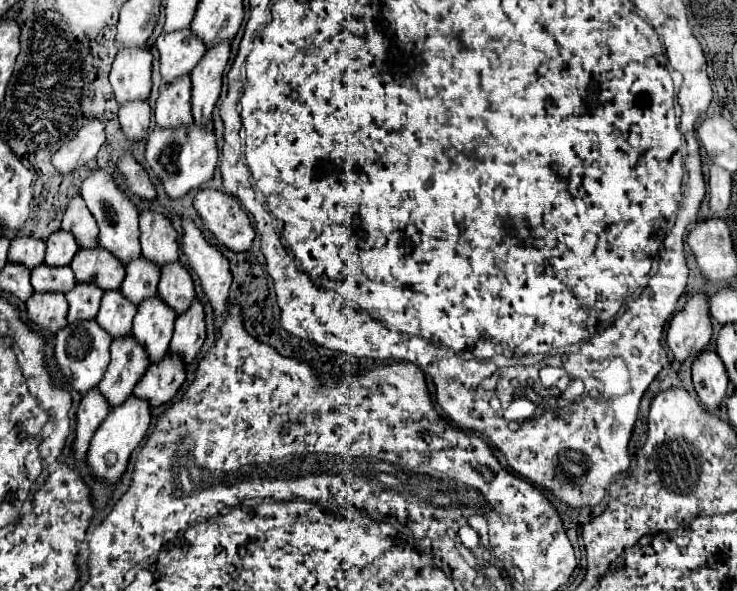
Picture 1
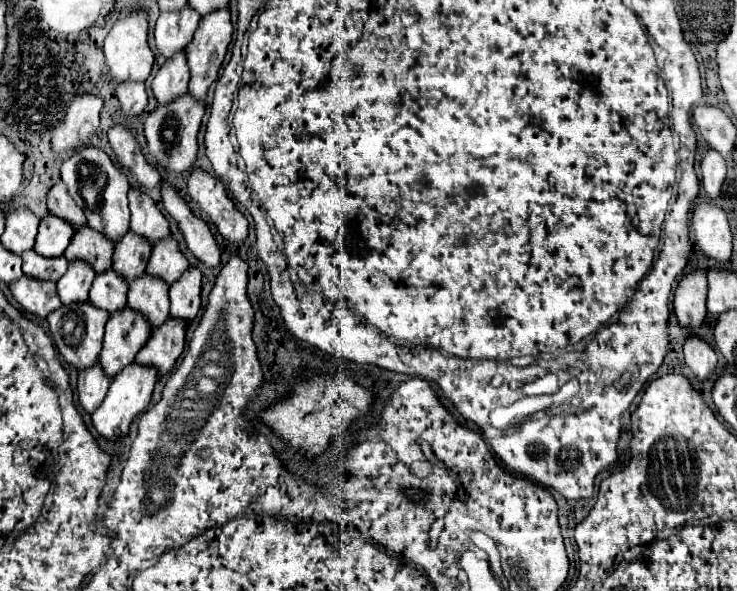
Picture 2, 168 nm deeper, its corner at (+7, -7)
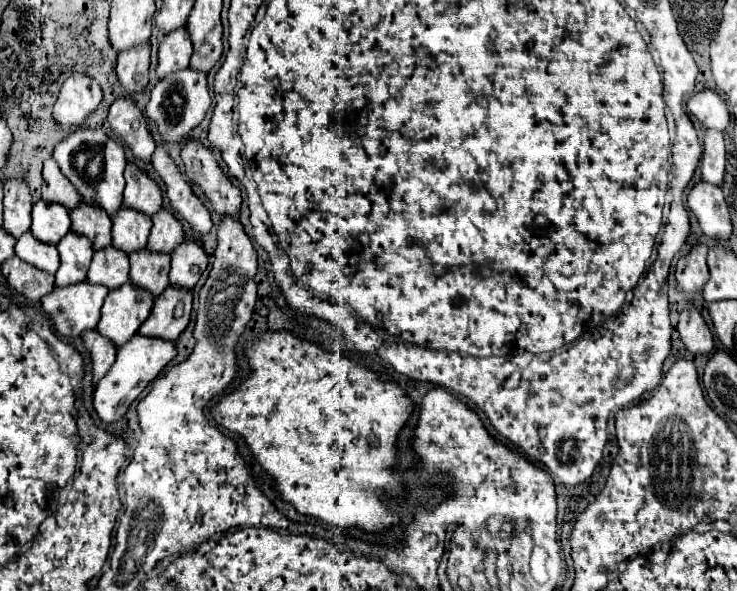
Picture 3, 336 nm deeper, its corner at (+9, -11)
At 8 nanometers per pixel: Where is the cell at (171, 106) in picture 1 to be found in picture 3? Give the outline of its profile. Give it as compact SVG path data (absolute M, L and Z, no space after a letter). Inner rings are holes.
M179 27L177 31L163 35L163 39L159 43L157 75L165 77L171 71L185 69L189 65L191 53L193 53L193 43L191 43L185 27Z

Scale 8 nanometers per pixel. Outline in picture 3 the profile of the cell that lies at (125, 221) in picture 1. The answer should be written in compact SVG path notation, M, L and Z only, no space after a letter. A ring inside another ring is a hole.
M79 127L55 145L53 157L57 159L63 175L75 185L75 189L79 191L79 195L85 201L97 203L109 215L119 209L119 205L123 201L123 187L125 187L123 171L125 171L125 163L127 163L123 145L119 141L111 139L101 129Z

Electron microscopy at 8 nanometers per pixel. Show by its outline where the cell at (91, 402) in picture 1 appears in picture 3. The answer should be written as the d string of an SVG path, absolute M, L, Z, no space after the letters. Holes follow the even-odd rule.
M95 329L93 331L87 331L83 335L83 341L85 341L85 347L89 349L91 353L91 359L93 359L93 385L97 385L97 381L109 371L109 367L113 365L113 359L115 359L115 345L111 339L105 339L101 333L97 333Z

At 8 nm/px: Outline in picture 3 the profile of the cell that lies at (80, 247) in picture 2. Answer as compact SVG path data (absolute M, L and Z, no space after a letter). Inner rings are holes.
M81 203L73 211L69 211L71 217L71 231L77 231L93 241L93 249L101 249L111 243L111 219L101 211L101 207L95 207L95 203Z

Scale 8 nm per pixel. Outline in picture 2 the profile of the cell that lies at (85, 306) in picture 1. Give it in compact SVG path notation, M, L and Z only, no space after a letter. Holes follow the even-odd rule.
M75 261L69 265L67 273L57 281L59 299L63 305L71 303L87 303L89 301L89 289L95 279L95 271L83 261Z

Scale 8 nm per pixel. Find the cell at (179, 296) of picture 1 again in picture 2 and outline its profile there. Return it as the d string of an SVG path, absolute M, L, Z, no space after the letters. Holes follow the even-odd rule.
M173 237L163 239L163 241L153 245L153 251L151 251L151 257L149 257L149 263L147 263L147 275L163 279L167 285L171 285L187 269L189 269L189 263L181 255L179 245Z

